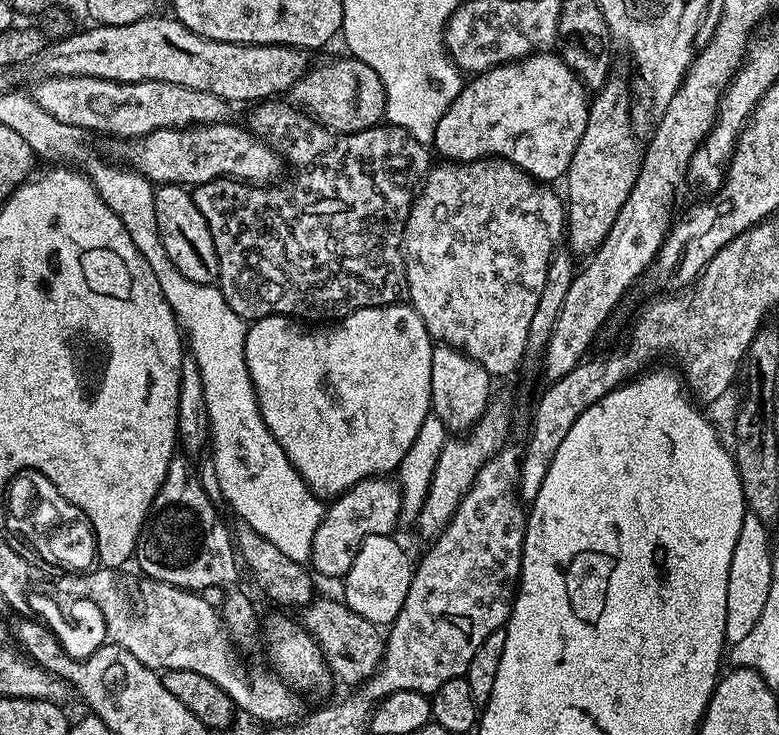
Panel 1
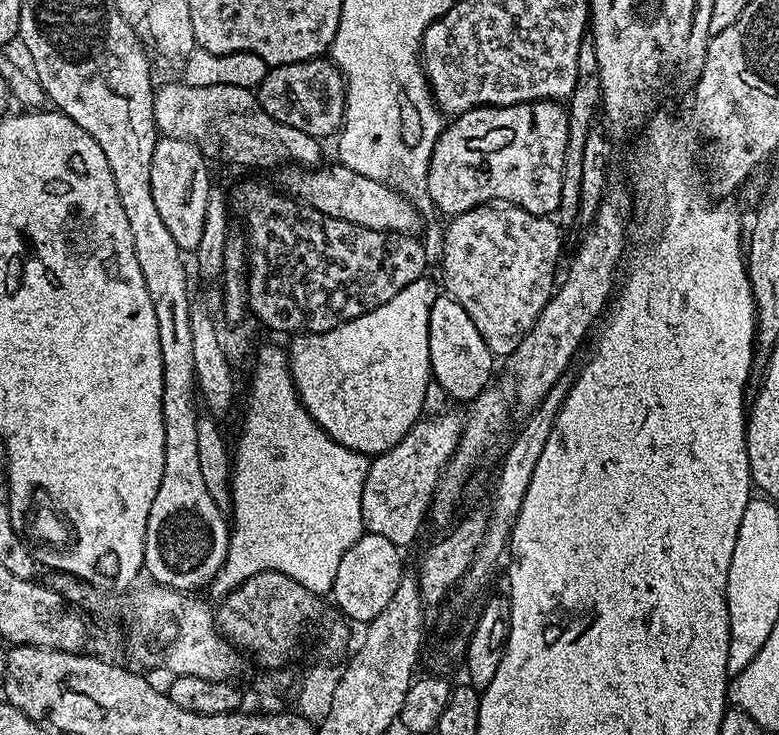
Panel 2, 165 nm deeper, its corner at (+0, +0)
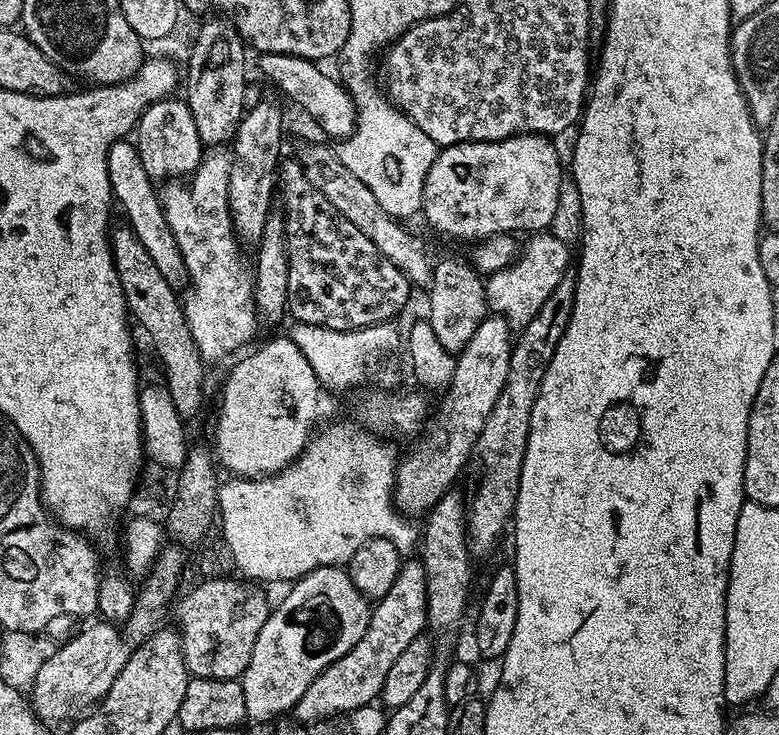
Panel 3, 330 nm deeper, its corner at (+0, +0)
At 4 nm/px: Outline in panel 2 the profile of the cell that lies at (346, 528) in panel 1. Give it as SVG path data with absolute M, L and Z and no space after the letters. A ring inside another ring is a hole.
M445 410L425 415L416 421L398 446L369 463L366 486L362 486L362 518L368 532L390 538L401 550L415 542L424 520L426 524L440 475L452 460L463 429L461 413Z

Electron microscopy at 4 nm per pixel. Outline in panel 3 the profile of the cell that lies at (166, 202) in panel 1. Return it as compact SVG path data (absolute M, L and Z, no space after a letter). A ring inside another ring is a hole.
M176 99L160 100L145 108L134 129L134 145L141 156L142 165L155 182L191 177L202 159L202 145L198 138L198 126L194 126L194 114L190 114L183 99Z

